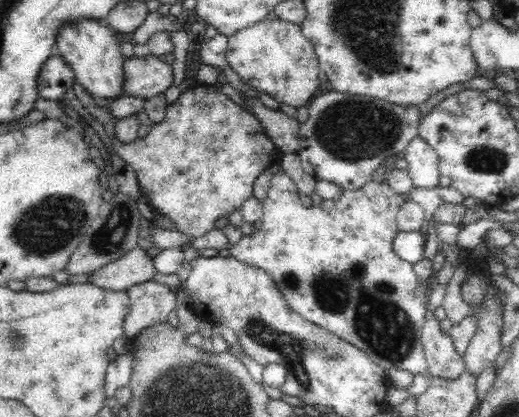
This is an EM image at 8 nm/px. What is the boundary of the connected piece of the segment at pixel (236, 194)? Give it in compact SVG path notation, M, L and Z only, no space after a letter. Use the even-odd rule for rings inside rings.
M73 78L73 90L75 90L77 98L81 100L81 104L95 118L99 118L103 122L105 132L109 134L109 138L115 146L115 152L127 164L131 164L133 170L137 172L139 190L141 190L143 198L147 200L147 204L153 208L153 212L157 216L165 216L167 220L171 220L175 230L187 236L185 244L179 246L183 252L197 238L215 230L217 220L231 216L235 210L241 210L241 206L249 198L253 198L253 188L255 188L257 176L263 174L267 168L271 168L273 164L277 164L281 160L281 150L265 134L265 128L261 126L261 120L257 120L257 116L253 112L249 112L247 108L241 108L231 98L227 98L219 88L215 88L211 84L197 84L189 90L185 90L185 92L181 92L181 96L171 106L167 104L165 120L159 122L159 124L153 124L149 134L139 138L133 144L119 144L115 140L115 134L113 134L115 132L115 120L109 114L109 104L107 102L95 100L77 78Z

